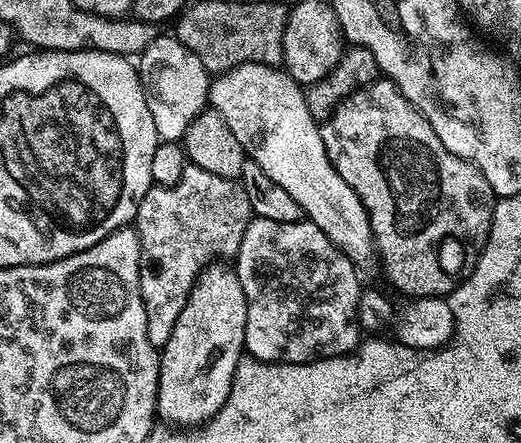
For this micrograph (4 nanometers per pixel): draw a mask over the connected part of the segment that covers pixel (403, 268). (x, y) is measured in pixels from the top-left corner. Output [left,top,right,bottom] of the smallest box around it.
[321,79,495,299]

